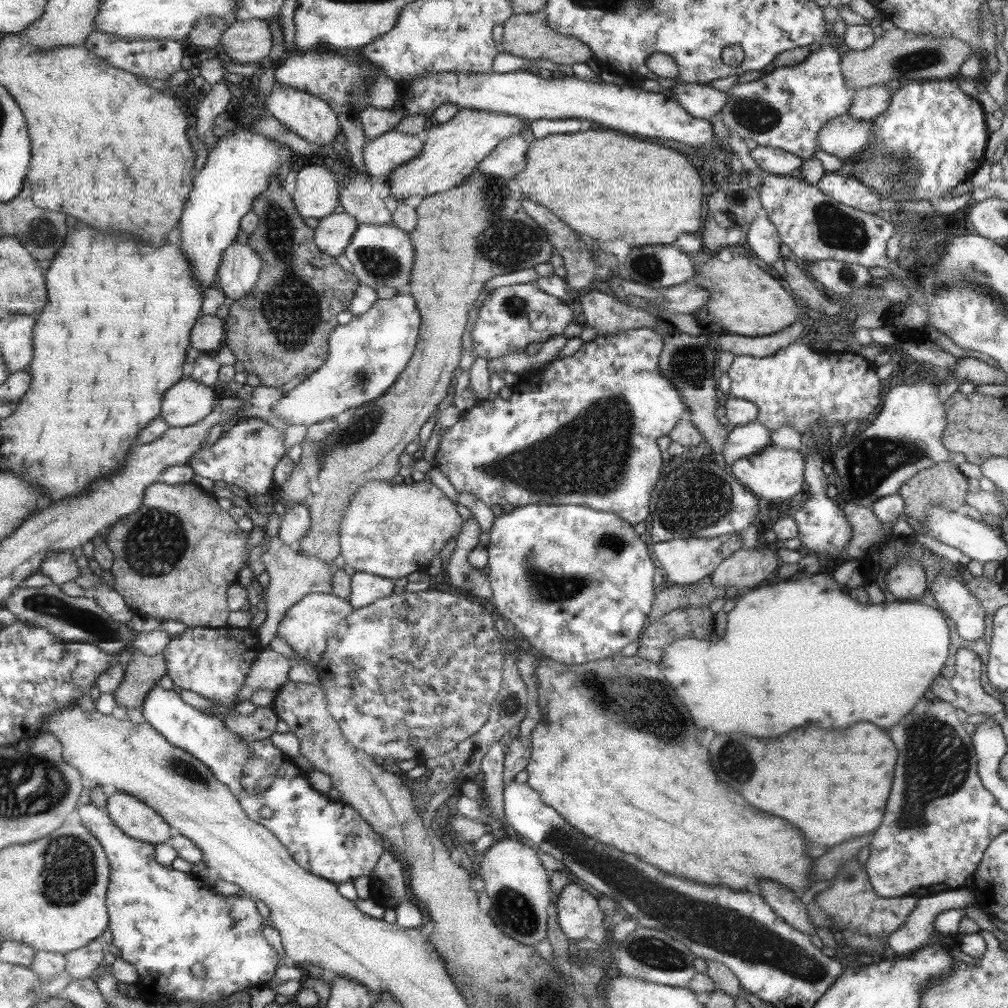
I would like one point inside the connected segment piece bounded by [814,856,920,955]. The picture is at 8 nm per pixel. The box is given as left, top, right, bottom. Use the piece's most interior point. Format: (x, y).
(864, 919)

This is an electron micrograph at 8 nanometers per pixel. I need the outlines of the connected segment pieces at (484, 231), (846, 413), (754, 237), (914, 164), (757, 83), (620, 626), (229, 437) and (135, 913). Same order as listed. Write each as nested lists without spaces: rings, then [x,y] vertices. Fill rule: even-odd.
[[[473,170],[459,187],[422,197],[413,203],[417,222],[415,228],[409,231],[415,252],[414,266],[410,275],[410,295],[414,297],[422,319],[417,347],[407,363],[406,370],[385,396],[356,408],[348,422],[339,424],[331,436],[320,442],[319,452],[323,456],[323,467],[310,507],[311,531],[300,544],[296,545],[300,553],[332,563],[342,554],[341,523],[344,512],[352,503],[351,496],[358,494],[372,480],[390,481],[399,474],[402,467],[399,464],[399,456],[405,453],[407,444],[417,436],[419,428],[427,422],[429,414],[437,409],[437,404],[447,394],[451,372],[459,364],[461,334],[467,320],[467,310],[472,307],[473,300],[477,296],[482,296],[481,291],[485,282],[497,274],[521,271],[537,264],[549,263],[549,257],[555,254],[553,244],[547,240],[546,232],[521,210],[522,204],[511,196],[507,182],[501,177]]]
[[[799,340],[789,344],[785,348],[779,349],[774,355],[763,356],[763,358],[754,359],[751,356],[734,356],[730,367],[727,370],[731,379],[731,387],[728,390],[728,396],[735,399],[747,400],[755,405],[759,410],[756,422],[759,422],[770,433],[779,429],[781,425],[787,425],[799,434],[810,431],[817,425],[823,423],[825,427],[831,428],[835,422],[845,424],[850,420],[856,420],[857,423],[865,420],[875,406],[881,402],[881,386],[875,376],[875,367],[873,362],[867,362],[865,358],[859,358],[855,354],[847,354],[841,358],[841,354],[813,352]]]
[[[764,215],[758,216],[750,224],[743,249],[750,250],[761,262],[772,266],[781,254],[780,243],[775,227]]]
[[[947,79],[939,82],[903,82],[890,96],[890,103],[882,114],[870,120],[870,139],[868,143],[855,153],[851,161],[844,162],[851,166],[852,174],[862,184],[871,188],[877,197],[892,213],[899,211],[898,202],[907,200],[934,201],[947,197],[955,186],[961,185],[973,176],[983,164],[983,152],[987,144],[987,128],[983,118],[982,106],[963,94],[955,84]]]
[[[824,42],[819,50],[811,52],[803,62],[795,66],[775,67],[770,73],[763,74],[756,80],[739,83],[729,87],[723,108],[716,117],[721,126],[734,130],[742,139],[754,140],[759,146],[768,146],[794,154],[800,159],[812,157],[813,151],[818,150],[817,131],[828,120],[846,114],[854,99],[855,88],[849,88],[843,80],[839,52]]]
[[[527,504],[522,507],[514,507],[509,513],[502,513],[498,518],[493,518],[489,530],[489,543],[486,547],[488,552],[487,568],[488,579],[492,590],[490,600],[493,609],[504,619],[513,624],[513,628],[525,638],[523,644],[530,650],[539,651],[545,659],[559,661],[559,664],[579,665],[590,663],[599,659],[619,653],[627,644],[635,641],[640,635],[647,612],[652,610],[653,598],[653,566],[645,542],[639,540],[639,536],[633,532],[631,524],[612,512],[601,512],[599,509],[587,508],[586,505],[560,504],[560,505],[536,505]]]
[[[259,418],[243,419],[225,432],[224,436],[218,437],[213,446],[199,451],[191,459],[190,466],[201,477],[235,484],[246,491],[247,498],[265,496],[274,488],[273,469],[286,456],[285,453],[287,448],[282,430]]]
[[[87,803],[77,811],[82,823],[104,846],[111,864],[111,884],[107,894],[109,930],[112,943],[120,951],[120,958],[131,963],[138,973],[139,979],[135,986],[140,998],[161,1005],[170,1001],[215,1003],[237,992],[270,982],[275,976],[275,970],[279,968],[280,954],[264,936],[263,923],[267,911],[258,900],[251,896],[220,896],[213,892],[210,882],[199,880],[190,872],[180,872],[159,864],[156,845],[127,836],[107,810]],[[199,963],[204,966],[206,975],[194,978],[191,968]]]

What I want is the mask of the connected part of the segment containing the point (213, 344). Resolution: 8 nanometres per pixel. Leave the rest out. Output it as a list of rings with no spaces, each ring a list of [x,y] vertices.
[[[215,314],[202,315],[192,328],[191,346],[203,353],[217,353],[225,345],[226,321]]]

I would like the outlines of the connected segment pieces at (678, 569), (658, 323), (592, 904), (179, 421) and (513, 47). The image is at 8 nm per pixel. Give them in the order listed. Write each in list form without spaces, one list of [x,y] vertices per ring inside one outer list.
[[[701,537],[695,539],[671,539],[652,543],[652,555],[663,570],[668,580],[675,585],[690,585],[696,583],[701,577],[710,576],[724,559],[721,556],[722,538]]]
[[[591,285],[585,286],[579,293],[580,306],[586,318],[582,327],[595,328],[597,335],[650,328],[663,337],[673,330],[673,327],[663,319],[626,305],[613,295],[595,291],[590,287]]]
[[[575,882],[567,885],[555,901],[555,916],[560,930],[569,938],[576,941],[585,939],[587,933],[601,926],[603,915],[597,900],[575,886]]]
[[[191,377],[166,393],[161,417],[170,427],[187,427],[202,423],[210,416],[220,400],[219,389],[205,386]]]
[[[544,11],[534,13],[523,13],[519,15],[511,14],[510,18],[505,20],[502,26],[501,50],[500,53],[507,53],[517,58],[525,60],[549,60],[553,64],[572,65],[576,62],[585,63],[587,59],[592,58],[591,49],[583,42],[574,37],[559,35],[546,24]]]

